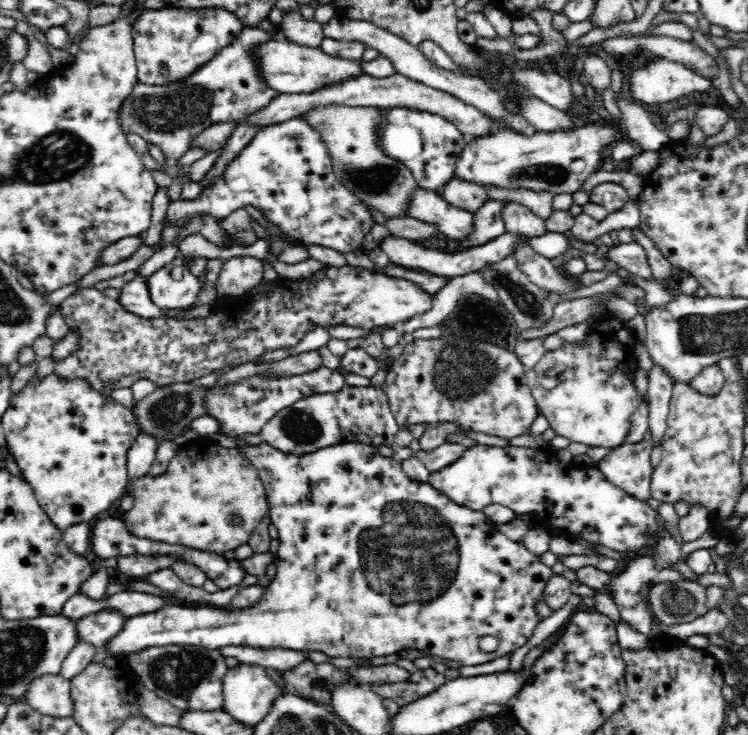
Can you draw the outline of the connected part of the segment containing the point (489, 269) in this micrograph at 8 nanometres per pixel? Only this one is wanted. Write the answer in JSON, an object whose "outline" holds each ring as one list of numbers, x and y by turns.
{"outline":[[514,256,504,257,500,262,485,266,480,271,485,282,489,282,496,289,499,301,502,301,506,309,514,315,516,326,521,332,541,329,553,320,556,304,549,298,549,292,536,286,526,274,521,272]]}

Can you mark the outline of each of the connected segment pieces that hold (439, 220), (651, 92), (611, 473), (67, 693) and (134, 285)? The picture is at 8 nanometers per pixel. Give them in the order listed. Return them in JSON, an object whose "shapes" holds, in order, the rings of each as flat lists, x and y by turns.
{"shapes":[[[417,187,412,201,408,208,410,217,436,225,454,242,466,242,476,230,474,214,450,205,434,192]],[[662,57,634,70,632,76,630,94,633,100,648,104,676,100,690,92,710,90,714,85,708,76,696,75,686,66]],[[650,439,622,444,611,450,596,466,612,484,640,501,647,501,651,498,654,467,650,463,650,454,653,446]],[[44,674,35,679,25,693,26,703,40,715,72,717,74,711,70,680,59,674]],[[137,274,133,280,124,284,121,290,119,304,125,311,147,319,170,317,168,311,154,305,146,277]]]}

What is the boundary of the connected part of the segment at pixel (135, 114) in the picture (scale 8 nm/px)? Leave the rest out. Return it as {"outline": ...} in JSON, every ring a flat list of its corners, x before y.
{"outline":[[244,27,236,40,222,48,214,58,210,58,204,64,200,64,198,68,194,68,194,72,190,72,190,76,174,80,174,82,166,82,166,84,154,84,154,86,140,81,136,82,132,92,120,104,118,121,120,121,122,131,126,136,127,134,136,134,148,144,158,146,167,162,177,163,182,155,194,147,195,138,210,125,242,121,247,116,268,106,279,95,266,83,262,83,262,77,258,75,258,69,256,69,256,61,250,55,252,46,277,38,284,39,285,35,282,32,270,35,262,27]]}

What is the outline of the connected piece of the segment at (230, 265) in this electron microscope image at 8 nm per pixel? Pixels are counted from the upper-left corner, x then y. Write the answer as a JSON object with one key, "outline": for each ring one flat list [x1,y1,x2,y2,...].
{"outline":[[232,257,223,265,214,287,218,298,227,300,243,295,263,280,264,262,256,257]]}

